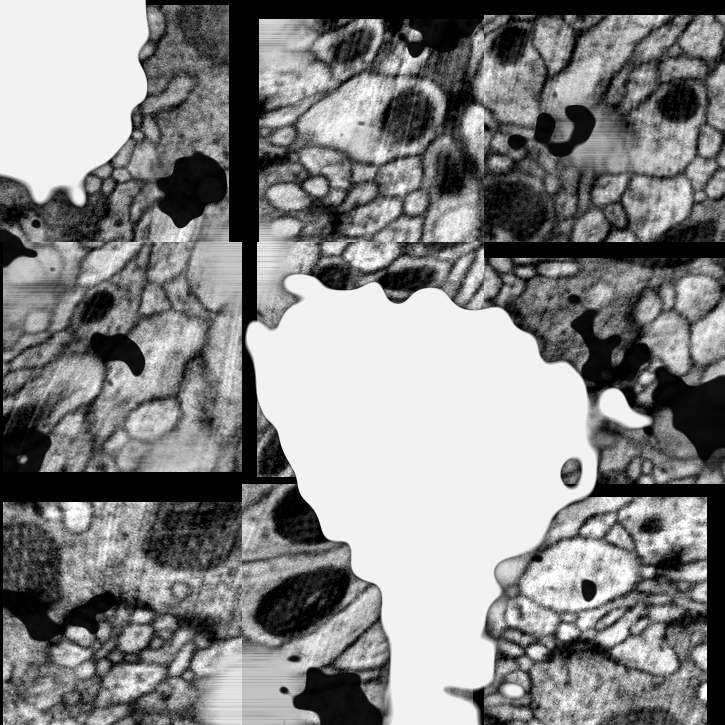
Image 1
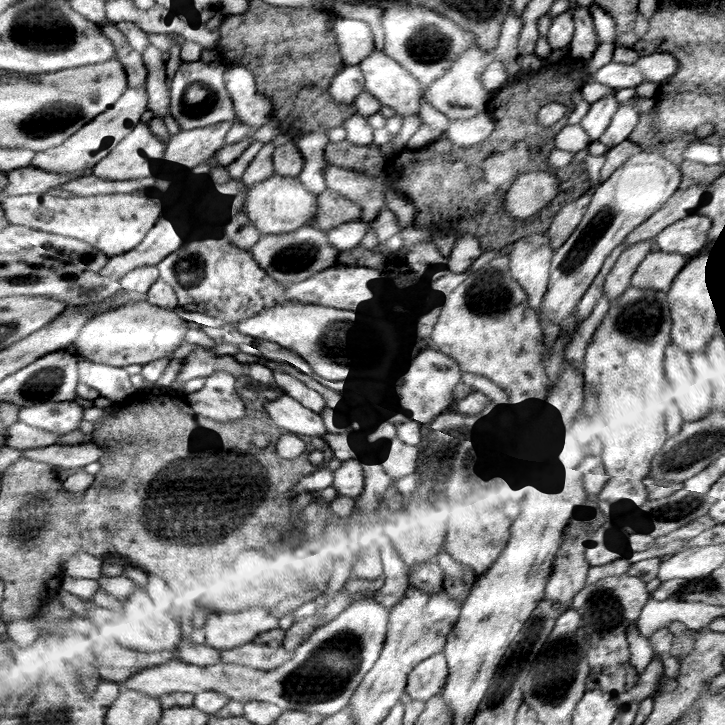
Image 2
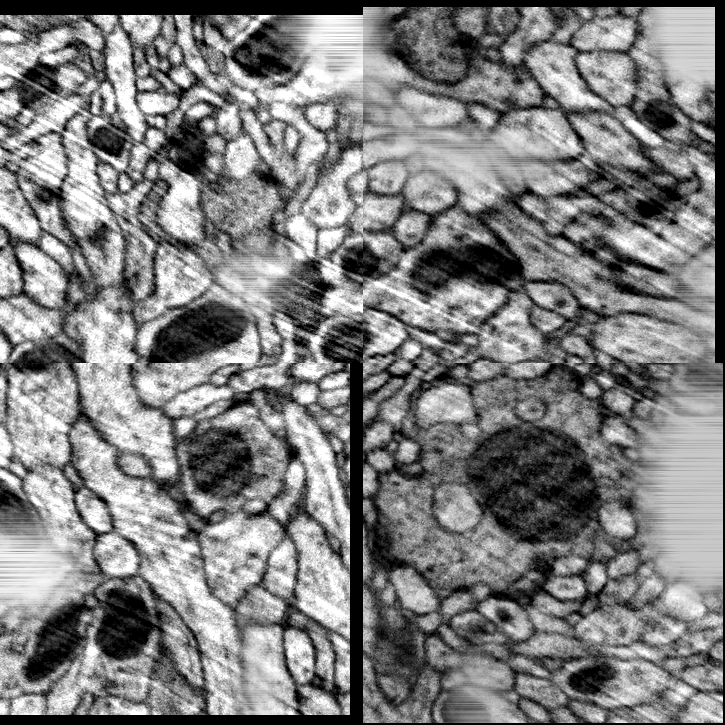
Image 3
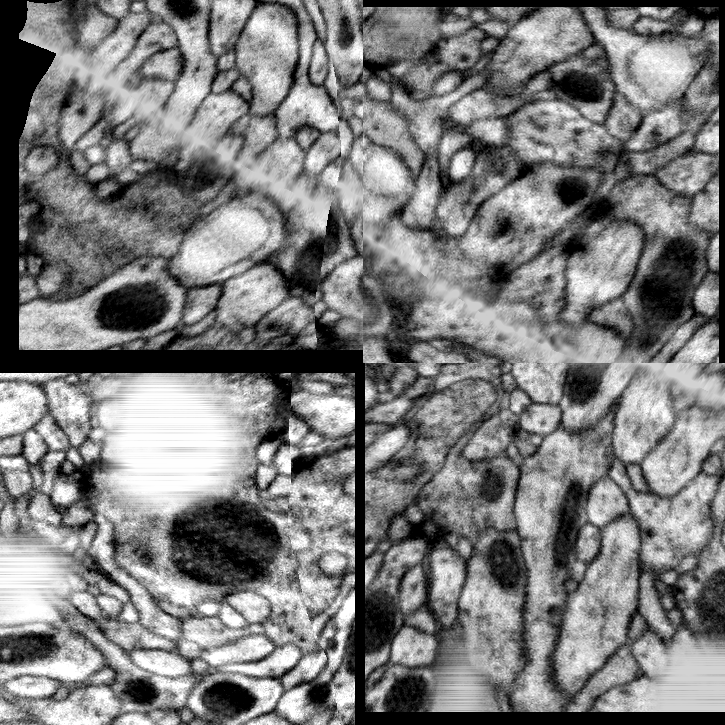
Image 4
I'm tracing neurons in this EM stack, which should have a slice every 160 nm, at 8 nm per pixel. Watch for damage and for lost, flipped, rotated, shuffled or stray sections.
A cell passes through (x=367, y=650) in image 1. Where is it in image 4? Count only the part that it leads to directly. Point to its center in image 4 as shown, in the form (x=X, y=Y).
(x=214, y=119)

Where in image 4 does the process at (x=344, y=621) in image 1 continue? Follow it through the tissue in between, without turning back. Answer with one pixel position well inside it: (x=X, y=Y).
(x=230, y=14)

